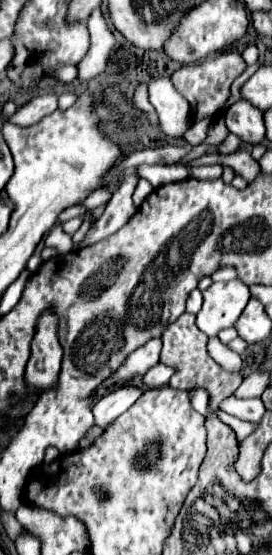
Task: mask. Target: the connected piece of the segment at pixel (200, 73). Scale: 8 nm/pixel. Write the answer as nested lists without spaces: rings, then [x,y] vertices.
[[[219,51],[219,53],[213,53],[213,55],[205,57],[205,61],[197,63],[197,65],[181,67],[179,71],[175,71],[171,75],[171,81],[173,81],[175,89],[183,97],[187,97],[189,113],[191,113],[193,123],[197,123],[201,119],[215,121],[223,113],[225,103],[231,97],[231,83],[245,71],[245,67],[247,67],[247,63],[241,57],[241,53],[237,53],[237,51]]]

